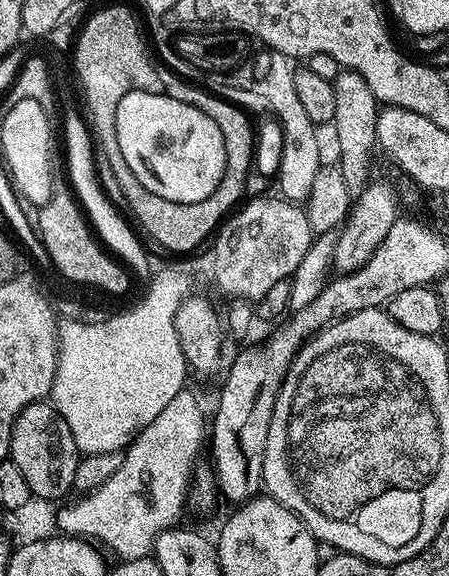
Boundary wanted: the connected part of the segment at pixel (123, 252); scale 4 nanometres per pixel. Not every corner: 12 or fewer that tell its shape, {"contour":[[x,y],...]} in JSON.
{"contour":[[66,112],[67,180],[96,237],[133,274],[149,258],[101,190],[84,115]]}

